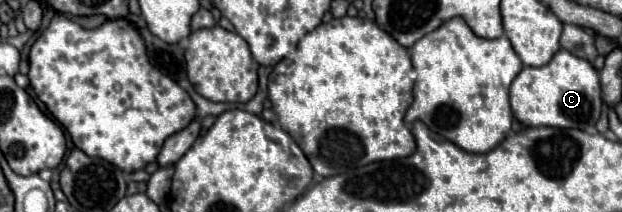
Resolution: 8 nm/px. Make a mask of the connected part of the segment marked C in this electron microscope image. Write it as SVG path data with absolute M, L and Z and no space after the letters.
M559 50L545 66L525 66L513 80L509 96L515 118L525 126L579 128L595 132L595 122L599 120L603 106L599 72L591 62L577 58L567 50Z

